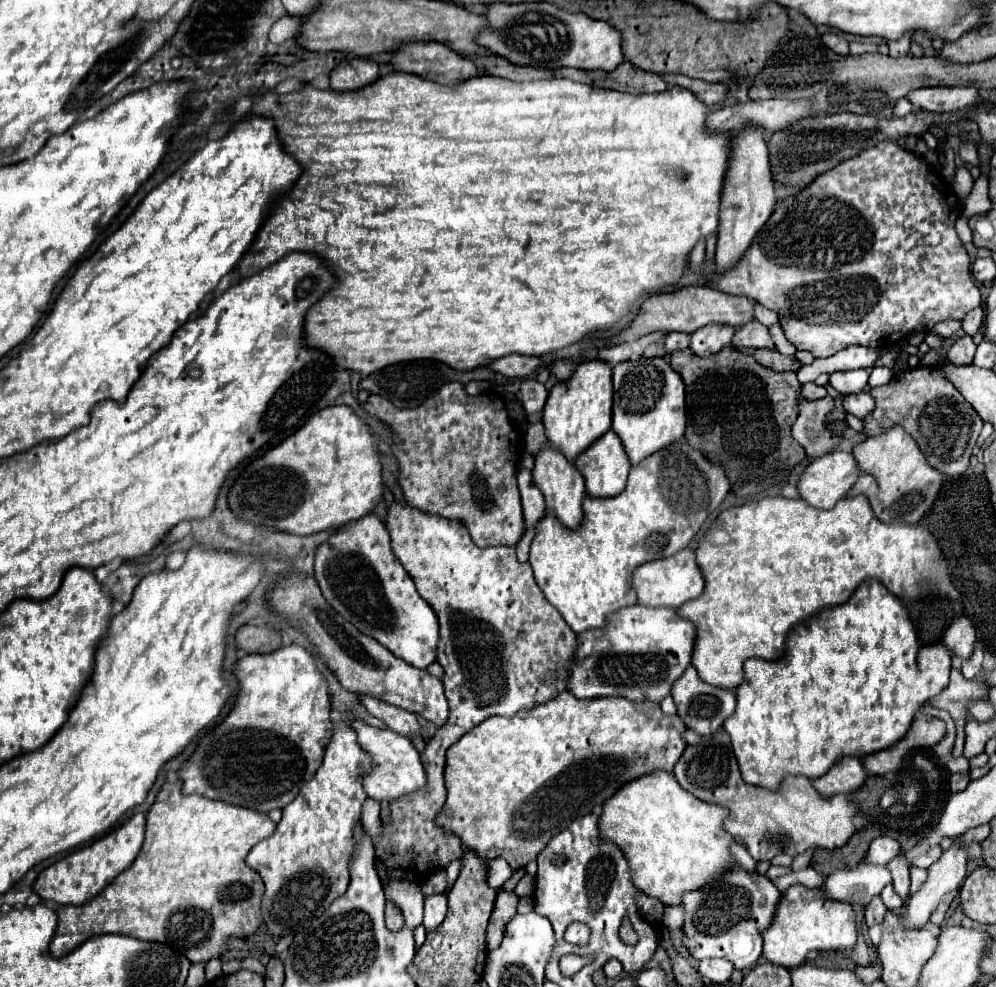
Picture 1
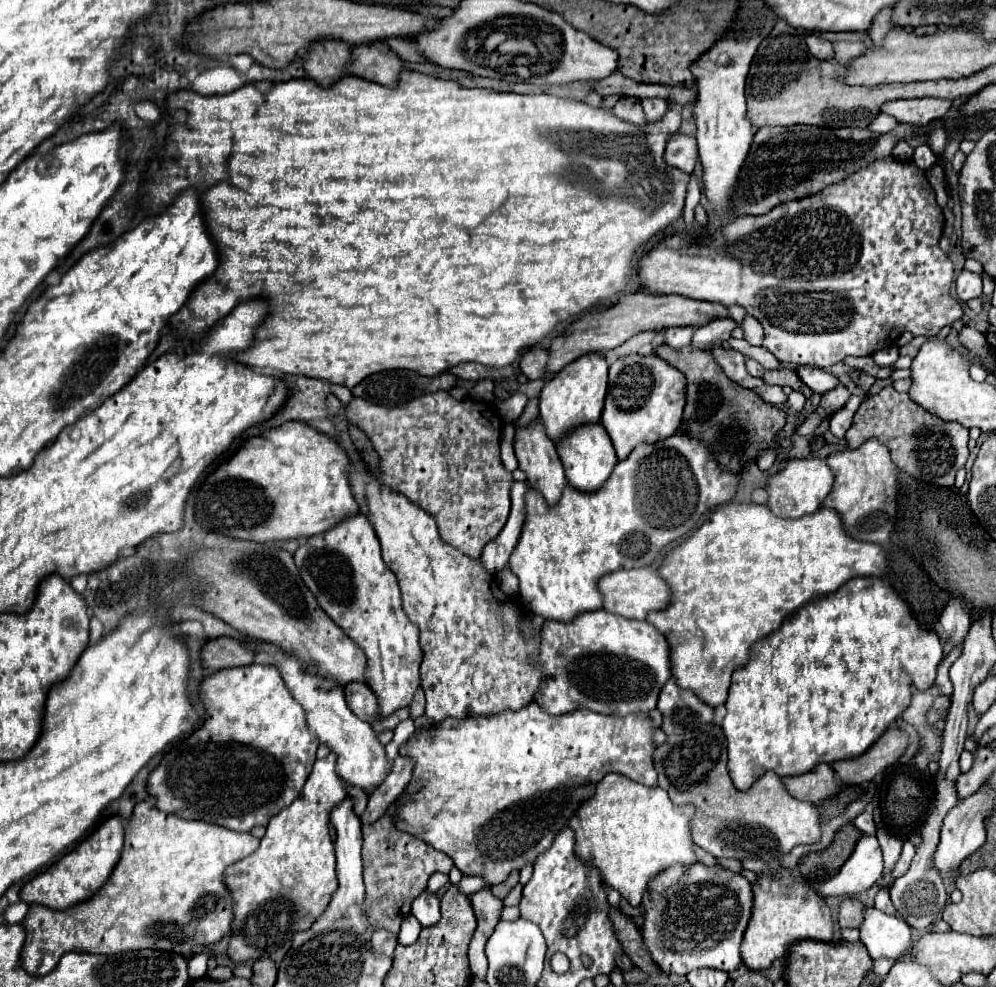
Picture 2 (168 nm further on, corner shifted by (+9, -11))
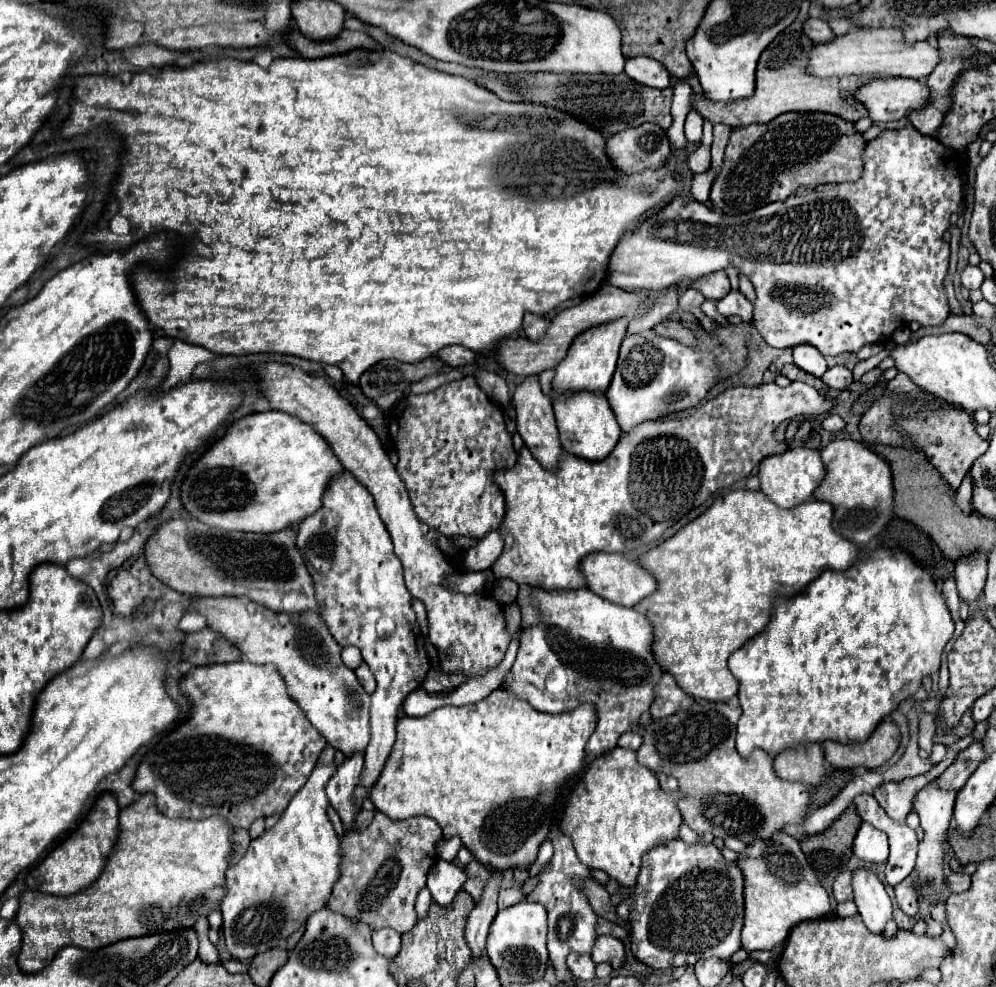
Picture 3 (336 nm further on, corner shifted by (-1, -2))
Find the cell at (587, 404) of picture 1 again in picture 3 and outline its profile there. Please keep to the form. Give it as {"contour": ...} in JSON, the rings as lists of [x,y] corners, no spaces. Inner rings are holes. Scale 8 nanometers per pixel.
{"contour":[[[614,321],[612,325],[600,325],[596,329],[588,329],[588,333],[582,333],[582,337],[576,337],[572,349],[568,351],[568,357],[564,357],[564,361],[556,367],[552,391],[558,395],[580,393],[580,391],[606,393],[616,369],[618,349],[626,335],[626,325],[628,321]]]}

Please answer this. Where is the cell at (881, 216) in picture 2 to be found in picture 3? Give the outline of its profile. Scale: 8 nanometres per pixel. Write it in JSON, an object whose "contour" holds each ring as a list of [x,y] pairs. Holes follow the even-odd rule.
{"contour":[[[914,127],[884,131],[880,137],[868,141],[864,151],[864,173],[854,183],[834,183],[834,185],[822,185],[816,189],[800,189],[796,195],[788,197],[780,203],[770,203],[760,209],[754,209],[750,213],[742,215],[726,215],[714,209],[708,209],[706,205],[690,199],[690,197],[676,197],[670,205],[666,205],[660,213],[652,215],[648,221],[644,221],[638,229],[624,235],[624,241],[620,247],[616,247],[616,253],[612,255],[612,265],[608,265],[608,283],[616,285],[620,289],[648,289],[648,291],[664,291],[672,285],[680,285],[682,281],[696,281],[706,275],[712,275],[716,271],[726,271],[728,267],[738,269],[738,273],[744,273],[756,291],[756,303],[754,303],[754,327],[764,337],[764,341],[770,347],[778,349],[792,349],[798,345],[812,345],[816,347],[824,357],[826,355],[840,355],[840,353],[858,353],[864,345],[870,343],[884,343],[892,337],[892,333],[908,325],[912,321],[918,321],[920,325],[940,325],[948,319],[950,307],[944,293],[944,277],[948,271],[948,259],[950,259],[950,245],[944,243],[942,235],[950,227],[950,215],[958,213],[962,207],[964,194],[962,191],[965,177],[959,172],[966,172],[963,167],[957,167],[957,155],[938,139],[924,137]]]}

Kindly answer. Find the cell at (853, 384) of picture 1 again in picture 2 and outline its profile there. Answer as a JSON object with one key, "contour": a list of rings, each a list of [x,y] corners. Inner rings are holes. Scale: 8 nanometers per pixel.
{"contour":[[[800,366],[796,368],[796,374],[800,376],[800,380],[818,394],[824,394],[828,390],[832,390],[834,386],[838,386],[838,378],[834,374],[828,374],[822,368],[812,368],[812,366]]]}

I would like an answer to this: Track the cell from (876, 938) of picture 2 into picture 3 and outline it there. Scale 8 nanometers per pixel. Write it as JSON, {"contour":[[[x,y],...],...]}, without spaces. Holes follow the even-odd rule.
{"contour":[[[858,869],[852,875],[852,887],[854,887],[854,903],[858,907],[864,925],[872,933],[884,933],[886,923],[894,919],[894,915],[892,915],[892,901],[880,879],[870,871]]]}

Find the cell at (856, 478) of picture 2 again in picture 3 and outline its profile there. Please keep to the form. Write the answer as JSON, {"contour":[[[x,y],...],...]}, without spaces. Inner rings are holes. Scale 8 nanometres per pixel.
{"contour":[[[850,439],[832,441],[820,453],[828,473],[814,497],[834,505],[834,529],[842,537],[858,545],[868,545],[894,515],[894,485],[888,461],[864,443]]]}

